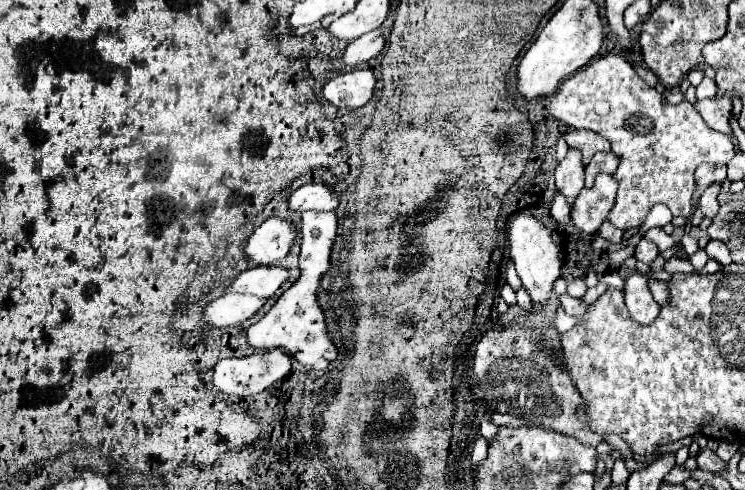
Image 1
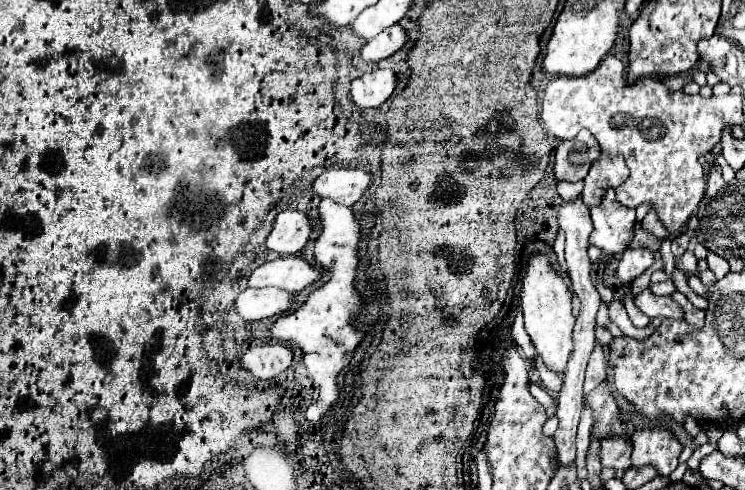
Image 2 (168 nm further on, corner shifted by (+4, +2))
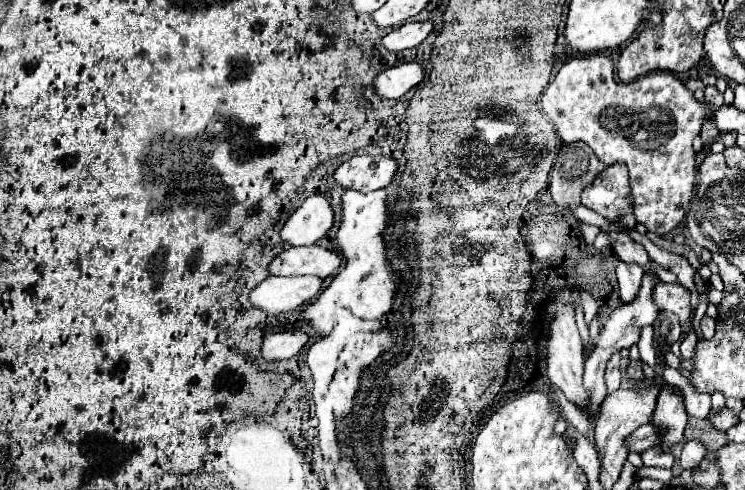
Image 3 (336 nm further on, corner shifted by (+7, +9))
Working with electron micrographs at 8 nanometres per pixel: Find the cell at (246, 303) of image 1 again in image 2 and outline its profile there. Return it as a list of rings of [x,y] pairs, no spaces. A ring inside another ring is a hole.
[[[247,288],[235,300],[239,316],[245,320],[267,320],[291,310],[295,294],[279,288]]]

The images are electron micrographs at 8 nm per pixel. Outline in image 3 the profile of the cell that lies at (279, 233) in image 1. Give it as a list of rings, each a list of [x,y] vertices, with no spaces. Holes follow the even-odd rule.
[[[312,195],[308,197],[280,229],[280,239],[286,245],[314,245],[320,237],[326,235],[326,231],[332,227],[332,209],[330,203],[320,197]]]

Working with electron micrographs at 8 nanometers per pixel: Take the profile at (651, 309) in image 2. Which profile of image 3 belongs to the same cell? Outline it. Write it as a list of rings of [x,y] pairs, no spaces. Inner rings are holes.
[[[658,283],[652,291],[652,301],[660,311],[670,311],[684,325],[690,317],[690,291],[680,283]]]

